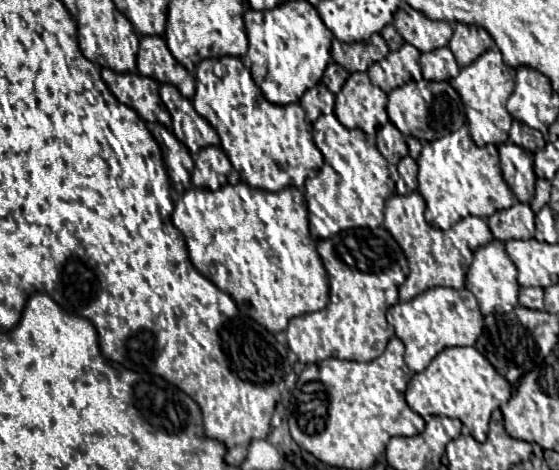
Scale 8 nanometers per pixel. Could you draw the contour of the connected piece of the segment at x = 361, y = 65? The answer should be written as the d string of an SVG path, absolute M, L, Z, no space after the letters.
M373 34L367 42L341 42L333 40L331 56L347 72L365 72L373 62L383 60L389 54L389 48L381 34Z

